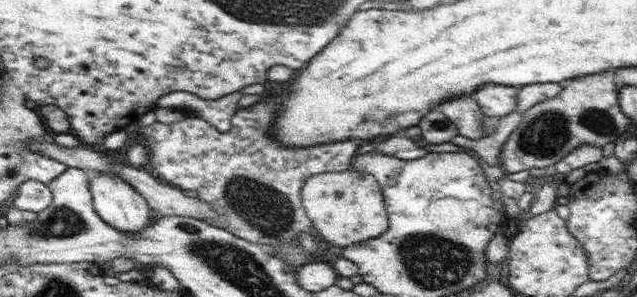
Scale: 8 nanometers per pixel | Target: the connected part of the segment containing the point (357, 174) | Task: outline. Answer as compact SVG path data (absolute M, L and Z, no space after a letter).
M353 168L341 172L326 172L310 176L302 186L300 197L307 216L313 223L314 234L324 246L346 247L356 242L374 239L387 230L387 212L383 206L383 194L377 180L367 171L355 171Z

